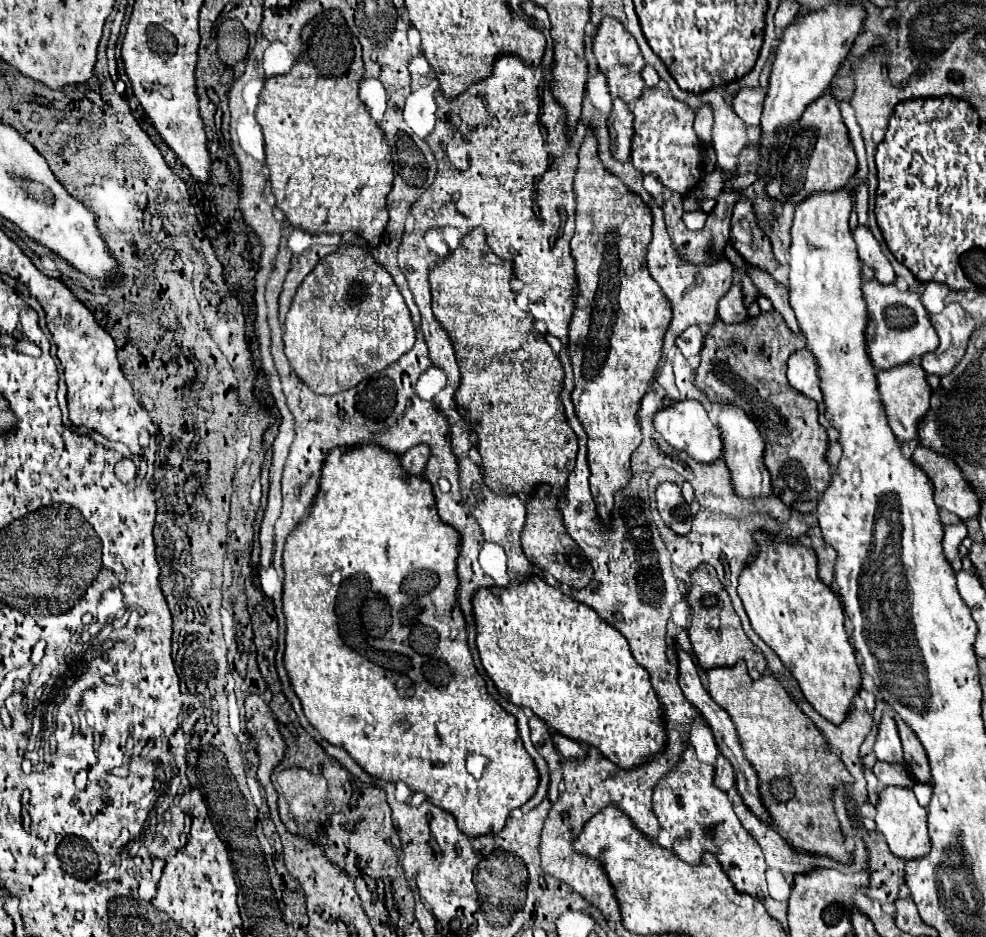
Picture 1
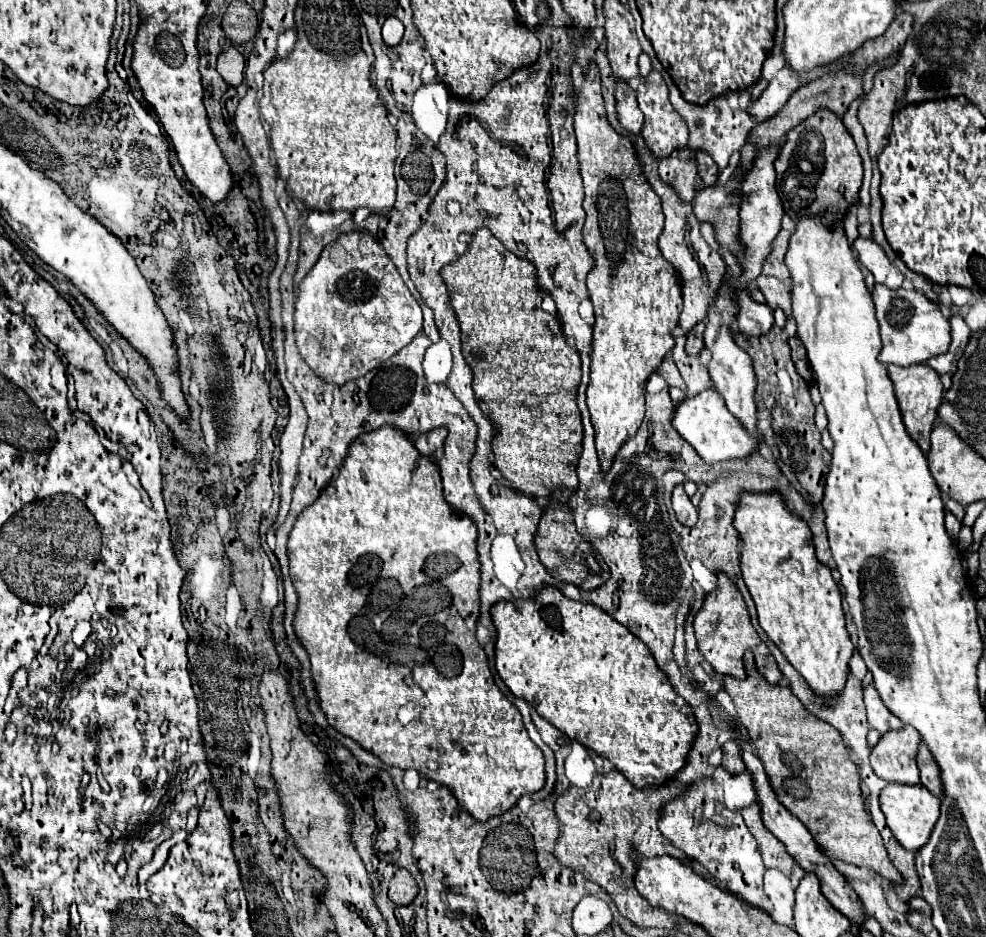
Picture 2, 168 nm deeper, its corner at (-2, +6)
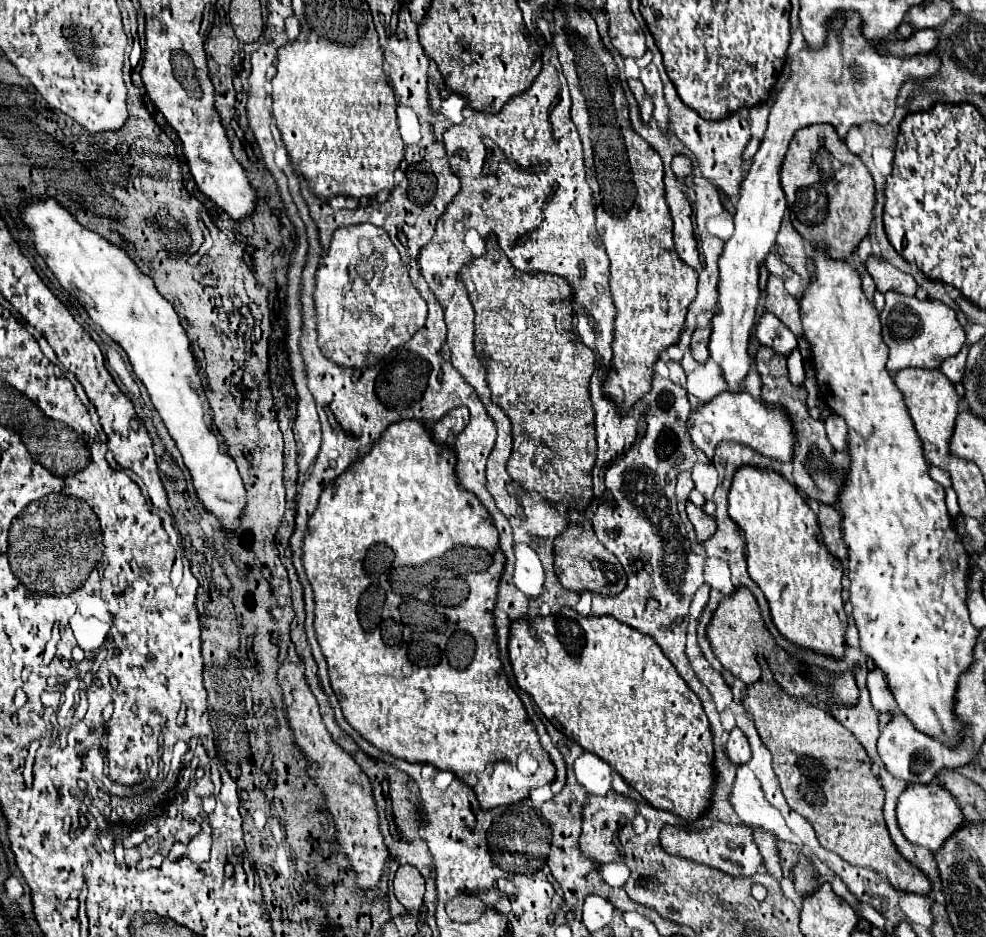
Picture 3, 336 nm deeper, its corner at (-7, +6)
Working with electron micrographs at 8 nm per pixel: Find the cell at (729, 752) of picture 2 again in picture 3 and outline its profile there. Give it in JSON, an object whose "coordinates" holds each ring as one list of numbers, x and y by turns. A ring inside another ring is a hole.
{"coordinates":[[733,728,733,730,731,730,725,748,727,748,727,756,729,756,731,762,737,764,737,766,747,764,747,762,751,760,751,748,749,748,747,736,745,736,739,728]]}

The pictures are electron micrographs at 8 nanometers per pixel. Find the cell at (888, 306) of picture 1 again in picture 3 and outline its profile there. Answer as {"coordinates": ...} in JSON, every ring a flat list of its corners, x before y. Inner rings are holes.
{"coordinates":[[897,292,885,294,881,334,889,346,887,370,891,376,903,368,939,368,945,358,959,354,965,344,965,330,947,304,939,300,919,300,915,296,903,296]]}

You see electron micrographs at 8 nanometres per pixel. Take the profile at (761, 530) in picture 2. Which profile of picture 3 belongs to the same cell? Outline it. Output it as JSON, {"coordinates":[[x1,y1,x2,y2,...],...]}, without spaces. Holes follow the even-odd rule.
{"coordinates":[[741,466,729,490,729,516,745,532,749,576,769,600,779,632,797,646,841,658,847,628,841,598,843,566,823,546,817,516,805,498,779,472]]}

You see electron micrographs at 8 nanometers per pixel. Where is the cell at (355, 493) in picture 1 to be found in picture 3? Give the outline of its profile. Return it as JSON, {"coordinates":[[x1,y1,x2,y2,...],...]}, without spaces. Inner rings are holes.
{"coordinates":[[403,420,391,424,369,454,353,462,335,482,329,482,319,498,319,506,309,518,309,528,303,540,303,566,315,592,315,634,317,642,329,664,331,686,339,698,345,720,373,746,395,758,413,764,433,764,439,770,453,772,475,794,483,810,513,804,525,800,529,790,551,784,555,778,555,766,549,754,543,750,533,722,529,720,523,702,509,686,507,678,499,674,501,660,495,638,495,594,499,578,505,570,503,550,499,550,499,532,487,514,487,508,459,486,455,478,455,452,447,444,435,444,429,428,417,420]]}

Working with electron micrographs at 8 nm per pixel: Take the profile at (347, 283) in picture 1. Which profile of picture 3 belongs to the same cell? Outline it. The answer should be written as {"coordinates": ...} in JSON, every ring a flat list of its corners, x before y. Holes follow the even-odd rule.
{"coordinates":[[373,224,343,226,335,230,331,248,321,258,321,266,315,274,315,302,317,302,317,332,319,348,323,354,345,368,365,368,383,360,391,350,405,344,427,318,427,304,419,296,417,288,409,280,407,266,401,262,397,248,389,240,387,232]]}

